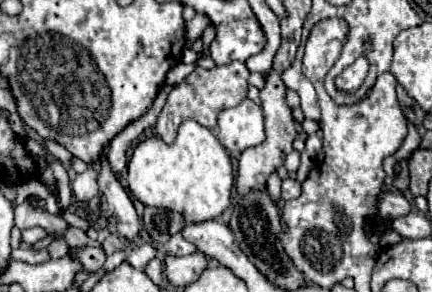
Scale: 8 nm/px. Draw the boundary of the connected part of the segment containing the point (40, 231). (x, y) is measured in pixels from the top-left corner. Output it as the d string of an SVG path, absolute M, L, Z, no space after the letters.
M34 227L22 231L22 241L28 244L34 244L46 236L45 230L41 227Z

